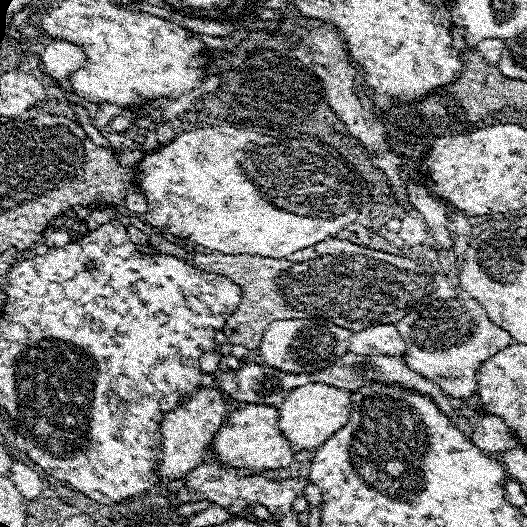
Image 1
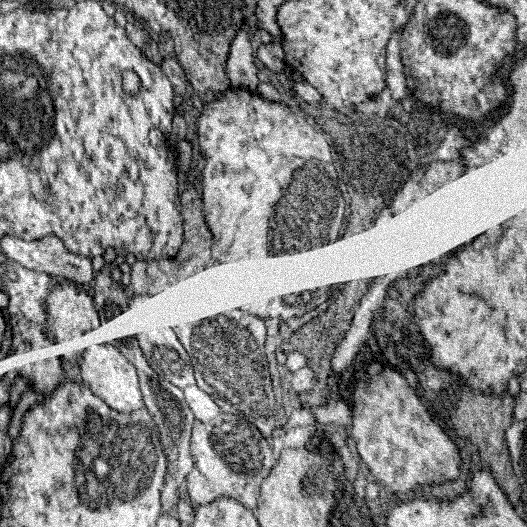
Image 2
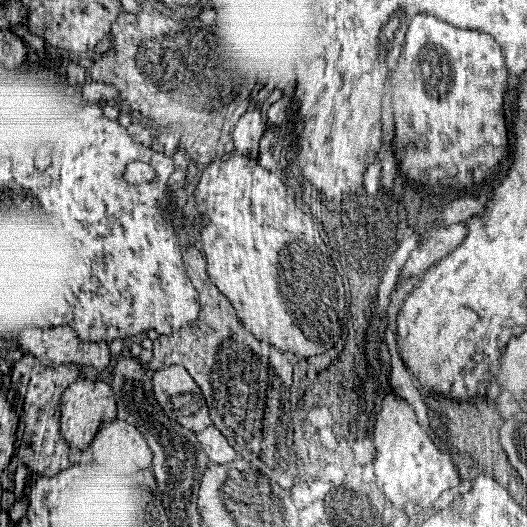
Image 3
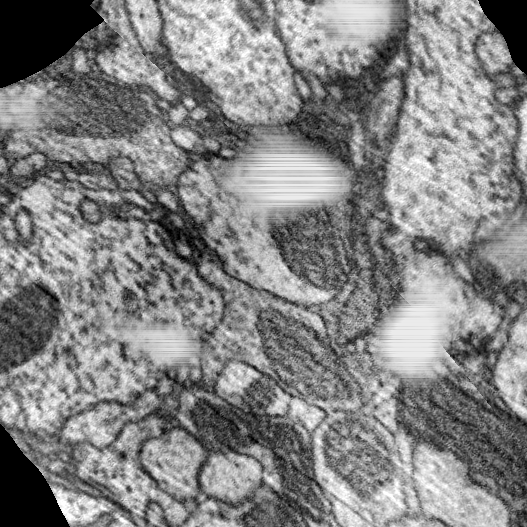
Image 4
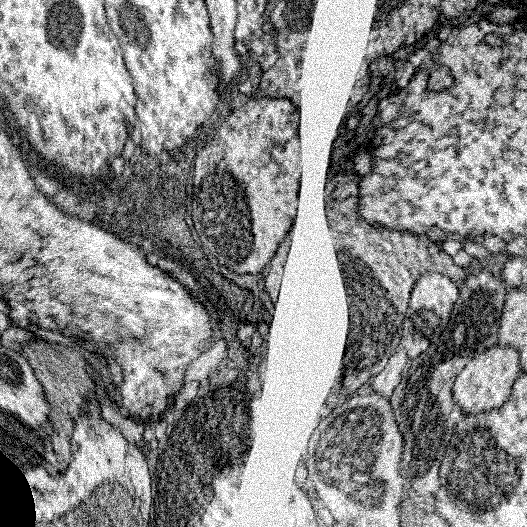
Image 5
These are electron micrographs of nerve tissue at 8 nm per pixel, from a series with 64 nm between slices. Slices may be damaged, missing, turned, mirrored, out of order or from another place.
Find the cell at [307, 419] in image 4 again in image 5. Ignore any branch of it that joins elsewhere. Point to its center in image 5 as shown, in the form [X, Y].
[387, 380]

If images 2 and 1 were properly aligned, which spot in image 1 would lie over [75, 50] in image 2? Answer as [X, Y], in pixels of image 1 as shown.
[45, 306]

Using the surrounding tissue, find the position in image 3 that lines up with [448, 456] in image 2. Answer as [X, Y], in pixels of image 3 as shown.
[452, 467]

